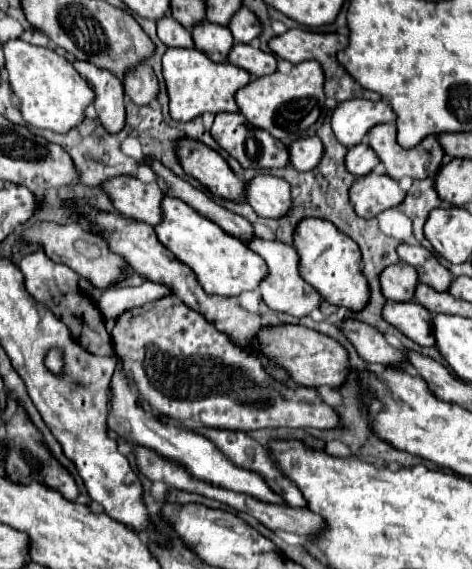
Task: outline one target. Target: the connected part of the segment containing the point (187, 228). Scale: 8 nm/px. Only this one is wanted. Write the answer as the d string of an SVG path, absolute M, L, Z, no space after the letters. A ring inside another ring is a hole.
M166 196L162 202L162 210L164 210L164 220L154 228L158 240L180 262L192 268L206 294L240 296L246 290L256 290L260 282L266 278L268 266L258 254L254 254L238 238L226 234L218 224L210 222L208 218L202 218L196 210L186 206L186 202Z

